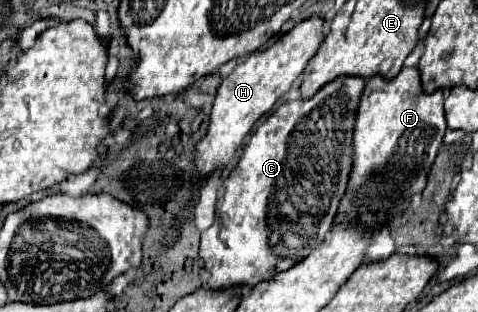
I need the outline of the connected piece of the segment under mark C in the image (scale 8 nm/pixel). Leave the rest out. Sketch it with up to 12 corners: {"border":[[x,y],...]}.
{"border":[[363,79],[279,105],[201,233],[207,289],[325,241]]}

